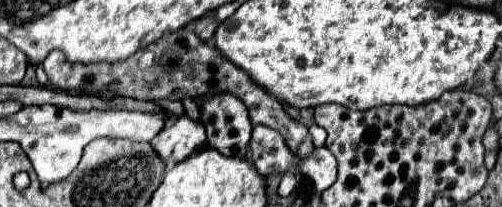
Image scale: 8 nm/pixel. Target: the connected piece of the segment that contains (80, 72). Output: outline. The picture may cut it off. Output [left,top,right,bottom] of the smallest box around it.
[43,29,313,157]

